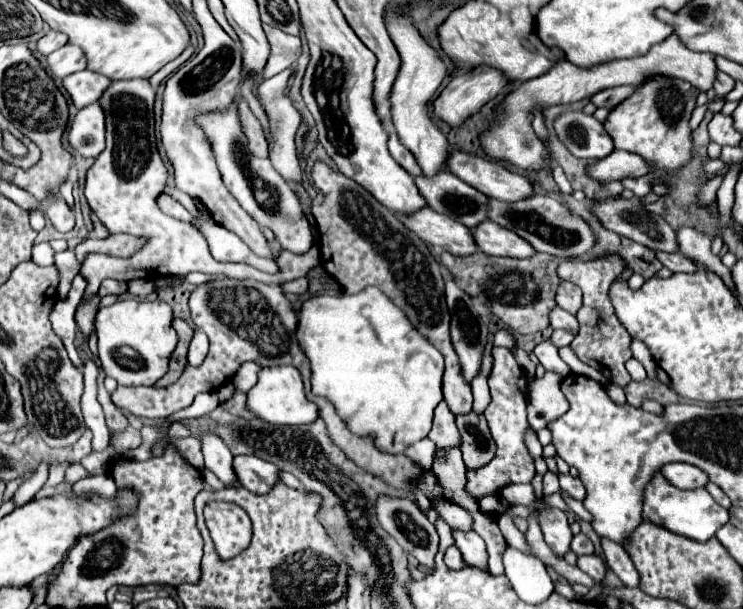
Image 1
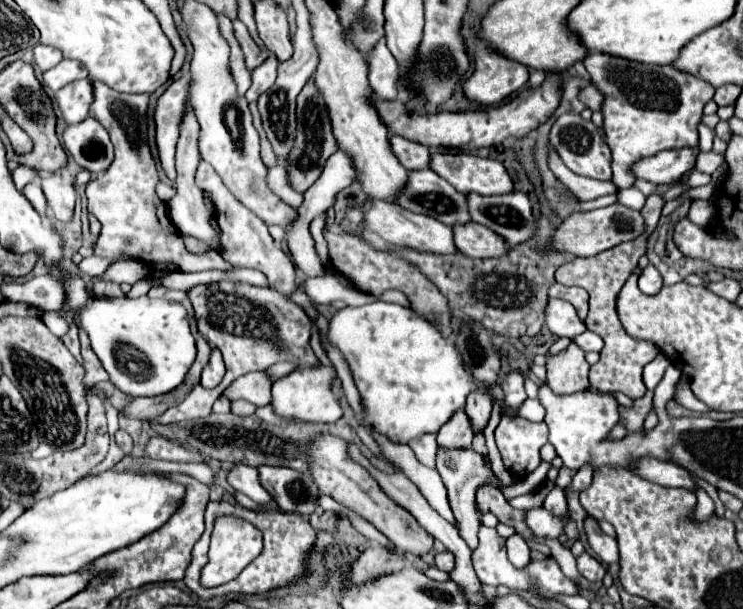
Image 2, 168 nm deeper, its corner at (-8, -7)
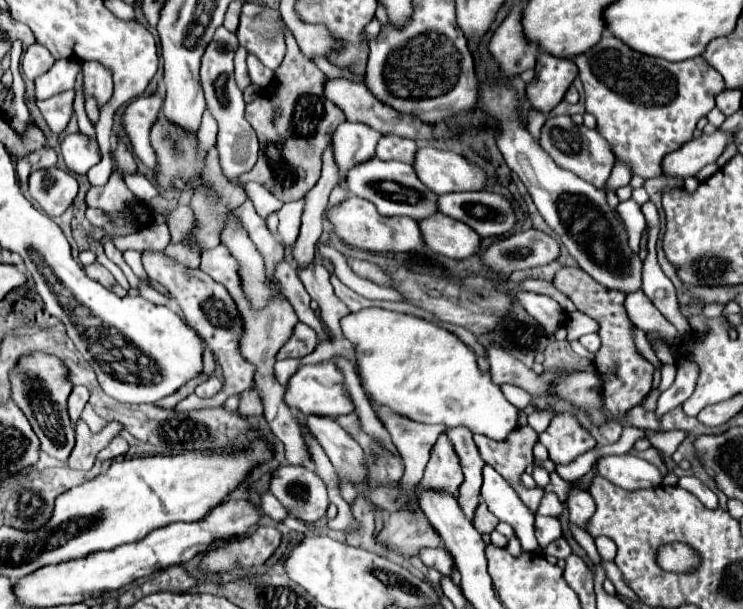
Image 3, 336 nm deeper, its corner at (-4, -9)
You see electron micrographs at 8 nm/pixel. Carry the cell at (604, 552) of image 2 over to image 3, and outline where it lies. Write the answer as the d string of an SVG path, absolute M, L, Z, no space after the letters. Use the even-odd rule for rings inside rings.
M573 489L567 497L567 503L569 503L569 517L571 517L571 523L575 523L577 527L585 529L587 527L587 521L591 519L591 515L595 513L595 503L591 499L591 495L587 491L579 491L579 489Z

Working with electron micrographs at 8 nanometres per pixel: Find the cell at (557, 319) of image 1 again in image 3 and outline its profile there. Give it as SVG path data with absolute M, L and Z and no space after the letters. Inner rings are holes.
M519 291L517 293L519 303L523 305L523 309L535 317L539 321L539 325L547 331L547 335L553 335L557 329L561 329L565 325L565 311L561 309L561 305L557 301L553 301L547 295L537 295L537 293L527 293L527 291Z

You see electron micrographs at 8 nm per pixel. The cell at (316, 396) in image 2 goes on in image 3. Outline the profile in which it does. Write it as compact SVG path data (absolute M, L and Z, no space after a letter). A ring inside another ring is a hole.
M323 361L317 365L299 367L297 373L289 379L283 399L289 407L299 409L305 417L311 413L321 415L321 417L341 417L341 415L353 413L353 403L343 393L343 375L335 367L333 361Z

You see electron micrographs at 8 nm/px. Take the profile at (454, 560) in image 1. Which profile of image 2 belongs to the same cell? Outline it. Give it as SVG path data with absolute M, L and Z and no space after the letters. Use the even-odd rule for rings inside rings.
M449 551L437 553L437 555L435 555L435 567L449 573L449 571L455 567L455 557L453 557Z

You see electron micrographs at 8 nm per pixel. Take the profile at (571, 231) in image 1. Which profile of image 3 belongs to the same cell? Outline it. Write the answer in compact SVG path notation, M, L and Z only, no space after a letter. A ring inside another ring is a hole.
M447 193L441 195L439 211L467 223L481 237L505 237L517 223L517 213L511 201L499 193Z

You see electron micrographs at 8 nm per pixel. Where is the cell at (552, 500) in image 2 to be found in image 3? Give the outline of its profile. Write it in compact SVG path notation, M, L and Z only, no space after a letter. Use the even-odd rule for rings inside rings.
M537 515L535 517L535 535L537 535L537 541L541 547L549 545L551 541L559 539L563 535L563 527L561 527L561 521L557 517L541 517Z

